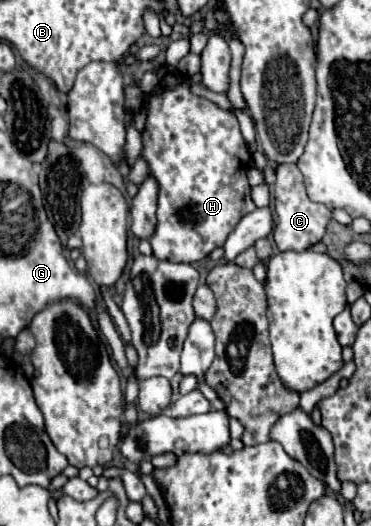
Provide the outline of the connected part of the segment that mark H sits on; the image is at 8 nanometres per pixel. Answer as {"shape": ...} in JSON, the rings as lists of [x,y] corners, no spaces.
{"shape":[[[199,74],[195,76],[183,76],[183,82],[177,84],[177,88],[173,90],[167,90],[163,84],[159,84],[155,88],[153,94],[147,96],[147,106],[149,106],[149,114],[147,114],[147,124],[145,124],[145,132],[143,132],[143,158],[147,160],[149,164],[149,170],[151,174],[157,178],[159,182],[159,202],[157,202],[157,226],[155,226],[155,232],[151,234],[149,238],[149,244],[153,248],[153,256],[159,258],[159,260],[169,260],[169,262],[199,262],[203,260],[205,256],[209,256],[215,248],[223,246],[227,236],[233,232],[233,228],[239,224],[239,220],[247,214],[247,212],[253,212],[257,206],[253,204],[251,200],[251,186],[247,182],[247,170],[251,168],[251,154],[247,150],[247,144],[241,136],[241,130],[239,130],[239,122],[235,118],[233,112],[229,110],[221,110],[217,104],[205,100],[205,98],[199,98],[195,96],[191,90],[189,90],[189,82],[199,82]]]}

